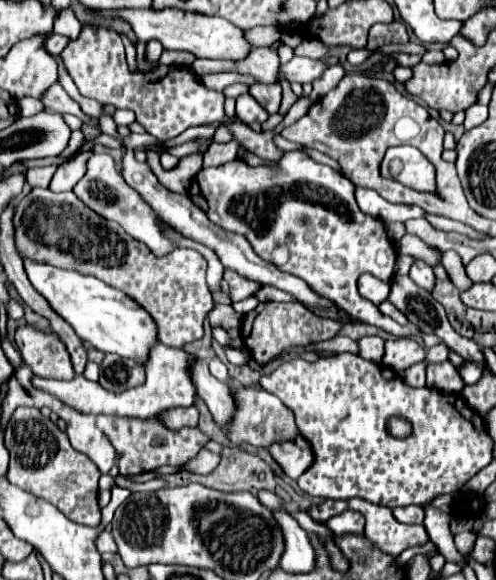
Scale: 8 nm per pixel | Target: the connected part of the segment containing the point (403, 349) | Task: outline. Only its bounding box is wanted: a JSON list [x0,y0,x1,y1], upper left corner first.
[382,339,424,371]

